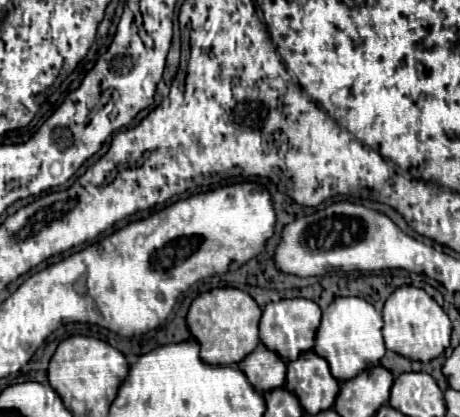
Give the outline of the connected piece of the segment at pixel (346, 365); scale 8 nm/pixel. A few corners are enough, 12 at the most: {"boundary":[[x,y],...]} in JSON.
{"boundary":[[336,298],[314,352],[344,382],[384,356],[382,316]]}

